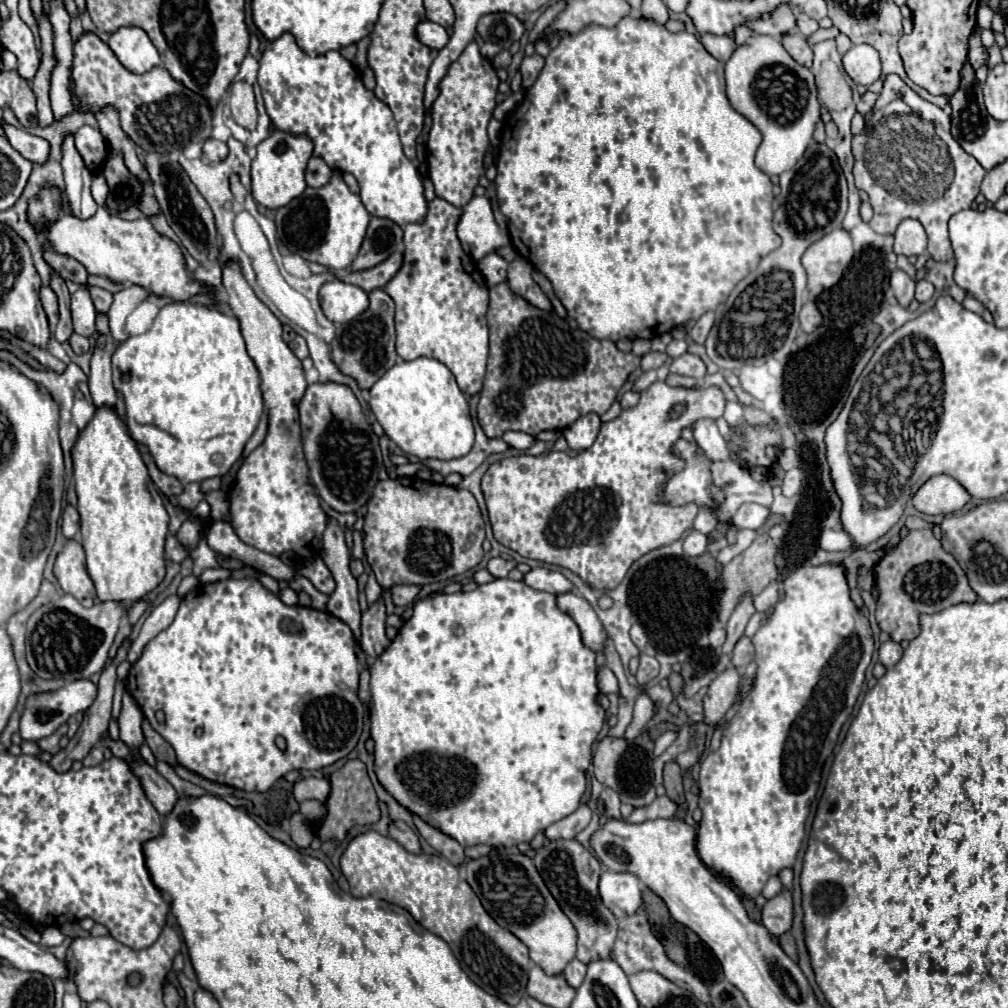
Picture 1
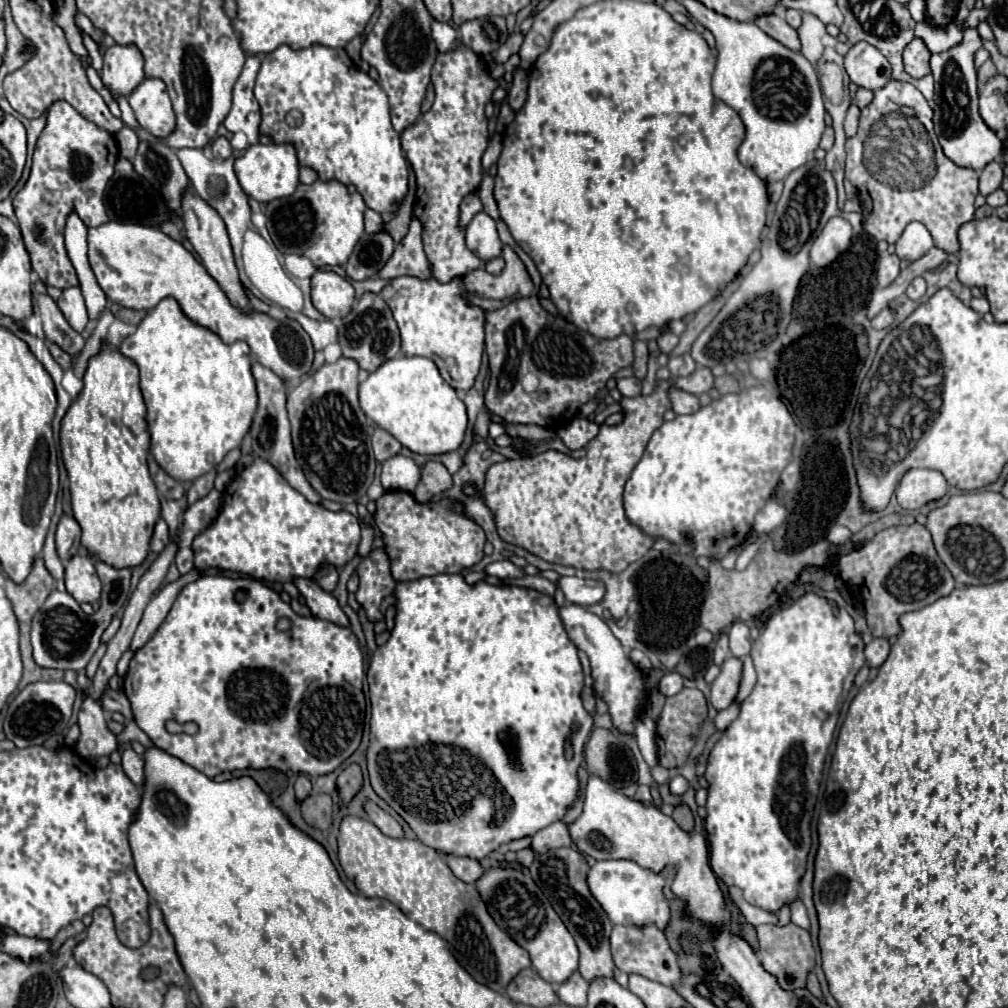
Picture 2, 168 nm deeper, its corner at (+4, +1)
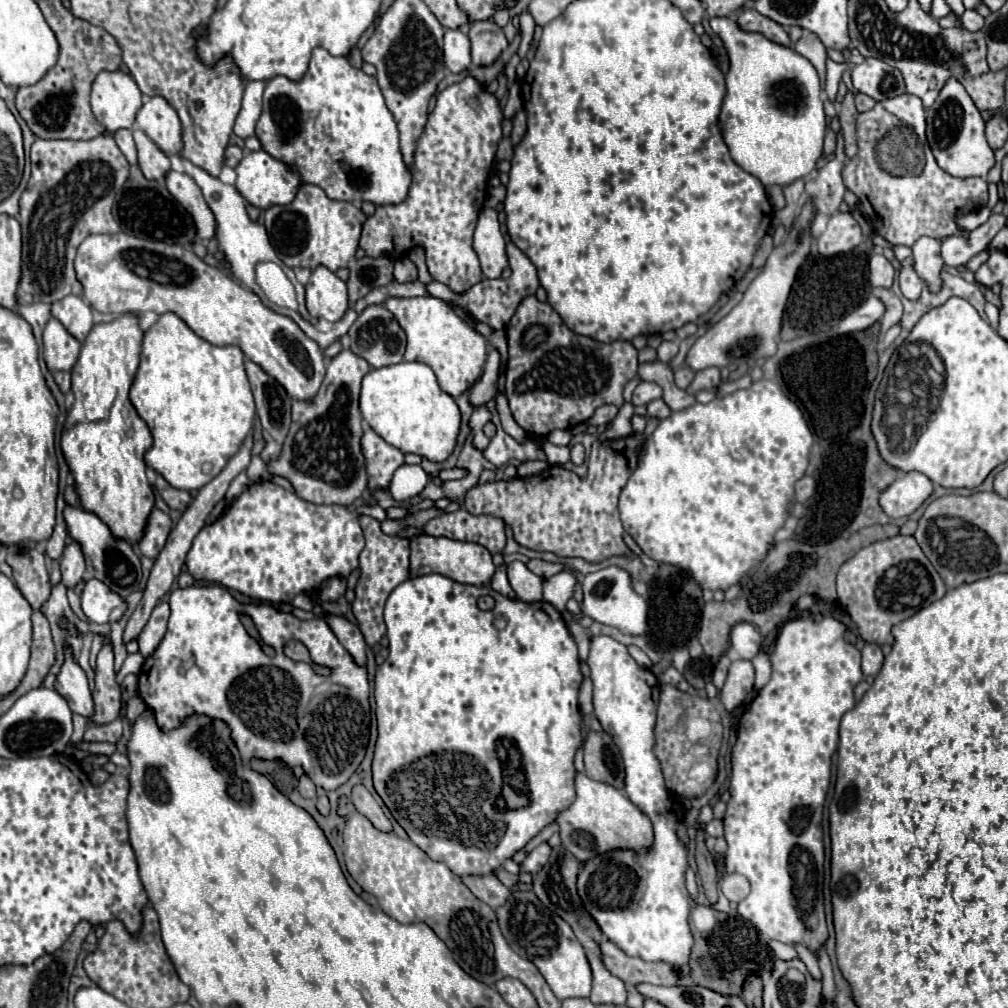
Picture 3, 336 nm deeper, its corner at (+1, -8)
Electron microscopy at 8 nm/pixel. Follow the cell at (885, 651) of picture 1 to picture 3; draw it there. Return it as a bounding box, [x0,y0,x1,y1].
[861,644,883,676]

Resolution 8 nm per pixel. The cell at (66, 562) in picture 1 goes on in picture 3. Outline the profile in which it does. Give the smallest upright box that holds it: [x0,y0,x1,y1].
[83,580,127,624]

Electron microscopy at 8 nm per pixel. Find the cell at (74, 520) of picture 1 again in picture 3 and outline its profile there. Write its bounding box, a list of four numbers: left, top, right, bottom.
[61,542,85,588]

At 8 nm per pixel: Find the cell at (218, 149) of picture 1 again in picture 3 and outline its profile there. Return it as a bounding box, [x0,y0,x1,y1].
[225,146,243,168]

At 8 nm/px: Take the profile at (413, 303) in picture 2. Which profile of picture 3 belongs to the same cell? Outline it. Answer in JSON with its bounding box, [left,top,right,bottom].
[385,296,487,398]

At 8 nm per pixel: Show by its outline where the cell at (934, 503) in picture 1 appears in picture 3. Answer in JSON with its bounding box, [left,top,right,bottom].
[879,472,933,518]

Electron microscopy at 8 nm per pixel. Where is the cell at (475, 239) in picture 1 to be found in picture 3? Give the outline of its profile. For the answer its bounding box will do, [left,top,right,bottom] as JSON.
[473,208,507,278]

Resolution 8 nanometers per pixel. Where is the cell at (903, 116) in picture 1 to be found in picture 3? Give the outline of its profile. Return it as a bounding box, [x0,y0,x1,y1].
[843,94,987,246]

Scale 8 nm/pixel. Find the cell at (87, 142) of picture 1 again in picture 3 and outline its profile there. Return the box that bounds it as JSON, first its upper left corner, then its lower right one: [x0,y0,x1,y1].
[19,134,129,304]

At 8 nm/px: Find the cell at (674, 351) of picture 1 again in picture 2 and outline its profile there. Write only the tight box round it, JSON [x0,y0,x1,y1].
[658,333,678,353]

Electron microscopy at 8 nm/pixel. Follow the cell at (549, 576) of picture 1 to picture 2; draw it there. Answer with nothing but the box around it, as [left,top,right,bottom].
[558,577,604,605]

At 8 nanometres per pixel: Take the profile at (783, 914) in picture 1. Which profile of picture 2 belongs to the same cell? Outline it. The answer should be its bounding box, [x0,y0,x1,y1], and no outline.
[758,923,814,991]

